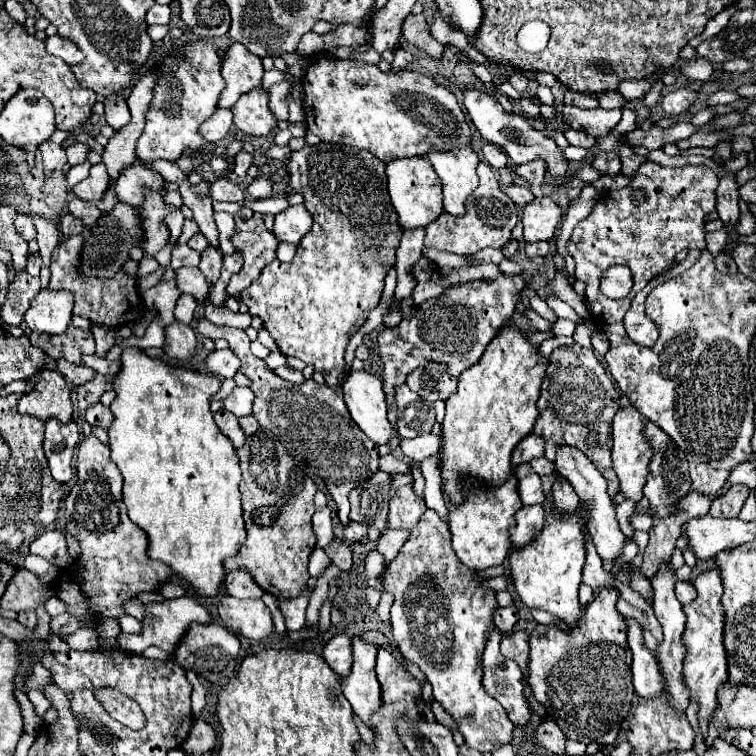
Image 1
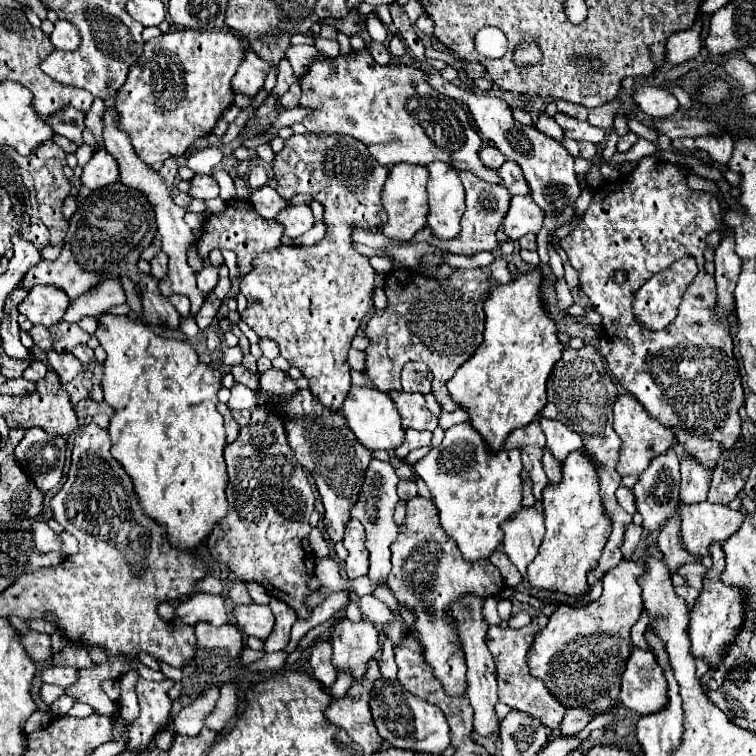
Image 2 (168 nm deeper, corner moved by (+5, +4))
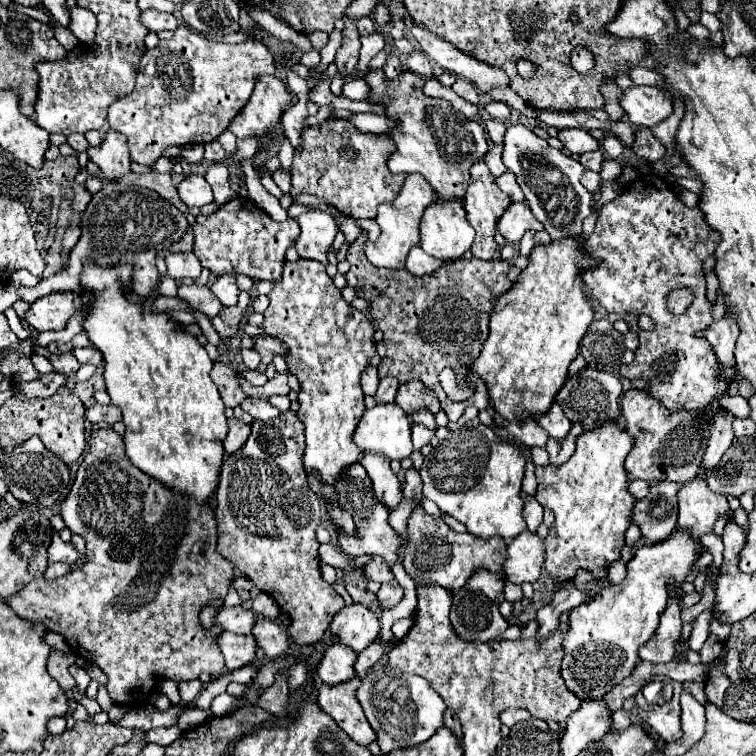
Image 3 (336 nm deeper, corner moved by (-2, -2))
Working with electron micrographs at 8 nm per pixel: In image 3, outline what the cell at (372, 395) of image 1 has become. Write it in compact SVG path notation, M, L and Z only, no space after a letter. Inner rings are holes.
M375 404L361 416L355 444L363 452L383 452L389 460L409 458L413 452L411 422L397 404Z

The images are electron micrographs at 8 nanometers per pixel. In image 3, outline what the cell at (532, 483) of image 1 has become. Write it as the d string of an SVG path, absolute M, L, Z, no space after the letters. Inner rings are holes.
M521 492L521 498L525 502L525 508L523 508L523 518L527 522L527 530L529 532L537 532L537 528L541 526L541 520L543 520L543 506L529 494Z

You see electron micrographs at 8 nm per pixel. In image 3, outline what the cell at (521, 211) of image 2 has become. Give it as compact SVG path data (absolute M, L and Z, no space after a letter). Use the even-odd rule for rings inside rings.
M509 204L503 216L499 216L497 232L517 246L527 230L543 230L543 224L531 214L527 204Z

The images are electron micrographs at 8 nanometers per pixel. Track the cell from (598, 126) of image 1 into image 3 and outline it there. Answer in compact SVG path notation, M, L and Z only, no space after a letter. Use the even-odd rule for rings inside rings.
M557 128L557 138L563 142L565 150L577 156L599 150L599 142L593 136L589 136L589 132L579 128Z

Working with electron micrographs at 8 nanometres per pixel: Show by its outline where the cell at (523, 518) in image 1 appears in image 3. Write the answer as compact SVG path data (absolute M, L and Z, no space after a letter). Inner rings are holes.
M521 532L507 546L507 560L503 564L505 578L513 584L535 582L545 560L545 544L533 532Z

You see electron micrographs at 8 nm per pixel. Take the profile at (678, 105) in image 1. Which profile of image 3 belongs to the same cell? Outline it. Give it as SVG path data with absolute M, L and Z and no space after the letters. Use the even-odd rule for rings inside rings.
M631 86L619 100L629 120L637 126L657 126L673 112L673 102L653 86Z

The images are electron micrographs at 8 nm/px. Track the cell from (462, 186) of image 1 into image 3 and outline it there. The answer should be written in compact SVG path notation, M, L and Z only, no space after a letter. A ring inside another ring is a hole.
M435 200L423 214L419 236L419 246L425 254L441 262L461 258L471 248L475 238L475 232L465 218L463 200Z

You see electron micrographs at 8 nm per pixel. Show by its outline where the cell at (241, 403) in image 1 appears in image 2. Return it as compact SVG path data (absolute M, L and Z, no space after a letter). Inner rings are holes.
M234 384L230 392L232 392L232 396L228 400L228 408L230 410L244 410L244 408L252 410L256 406L256 396L254 396L254 392L248 386Z

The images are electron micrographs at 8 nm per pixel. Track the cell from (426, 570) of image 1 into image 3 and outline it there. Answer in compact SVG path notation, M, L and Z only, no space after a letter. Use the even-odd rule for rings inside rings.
M421 506L407 520L407 548L403 550L403 566L411 578L417 582L437 582L447 590L459 590L475 568L487 568L501 572L507 558L505 540L479 540L471 534L459 534L445 524L443 518L429 516Z

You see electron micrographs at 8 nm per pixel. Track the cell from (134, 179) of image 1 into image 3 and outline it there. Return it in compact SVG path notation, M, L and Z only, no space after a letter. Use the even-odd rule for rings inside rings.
M193 252L191 254L169 254L165 262L167 262L167 276L175 278L177 282L195 280L201 274L201 264Z

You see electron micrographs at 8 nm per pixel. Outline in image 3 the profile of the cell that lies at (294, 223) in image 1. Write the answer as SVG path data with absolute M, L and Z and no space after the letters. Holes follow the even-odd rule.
M309 210L307 214L301 214L297 222L301 226L301 236L295 242L297 254L301 258L313 258L327 264L327 250L339 232L333 216L319 210Z

